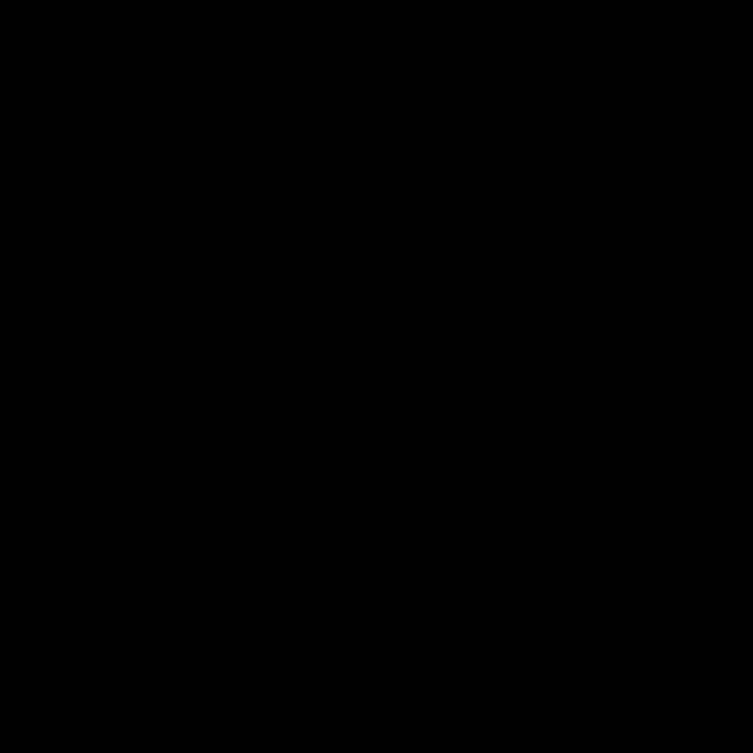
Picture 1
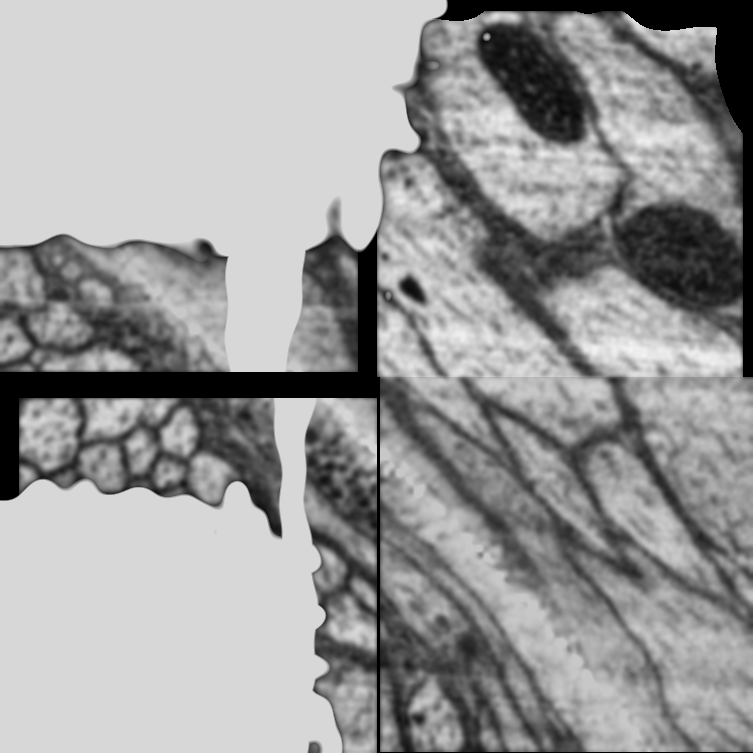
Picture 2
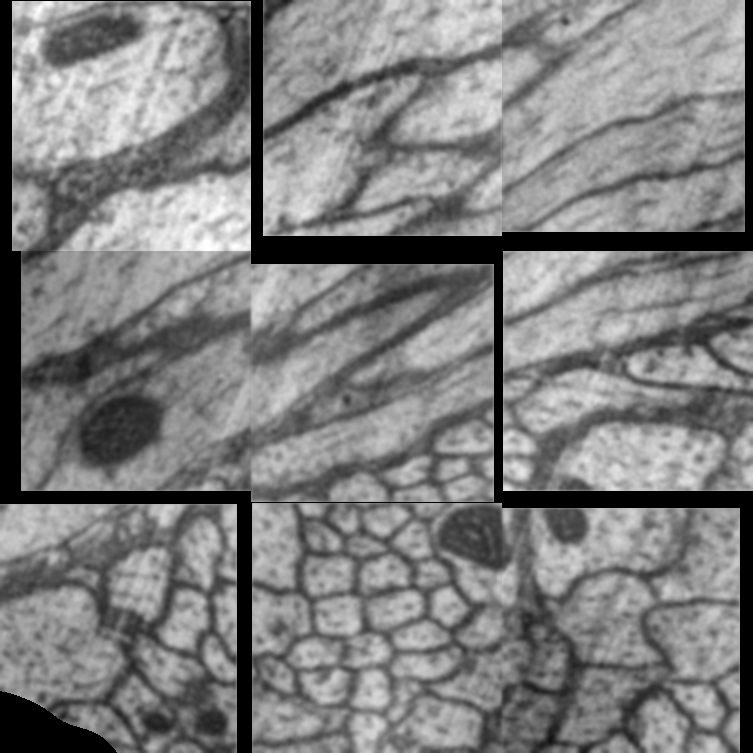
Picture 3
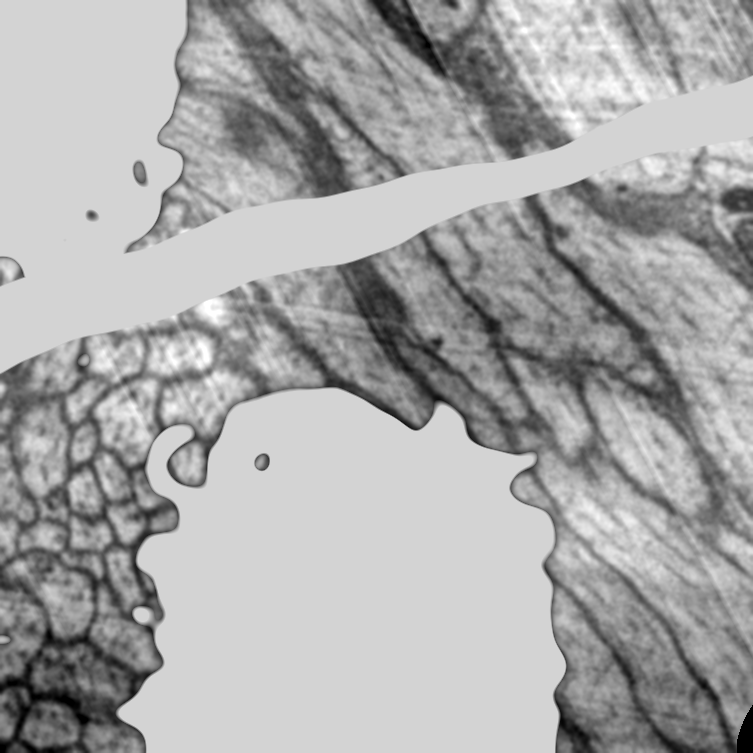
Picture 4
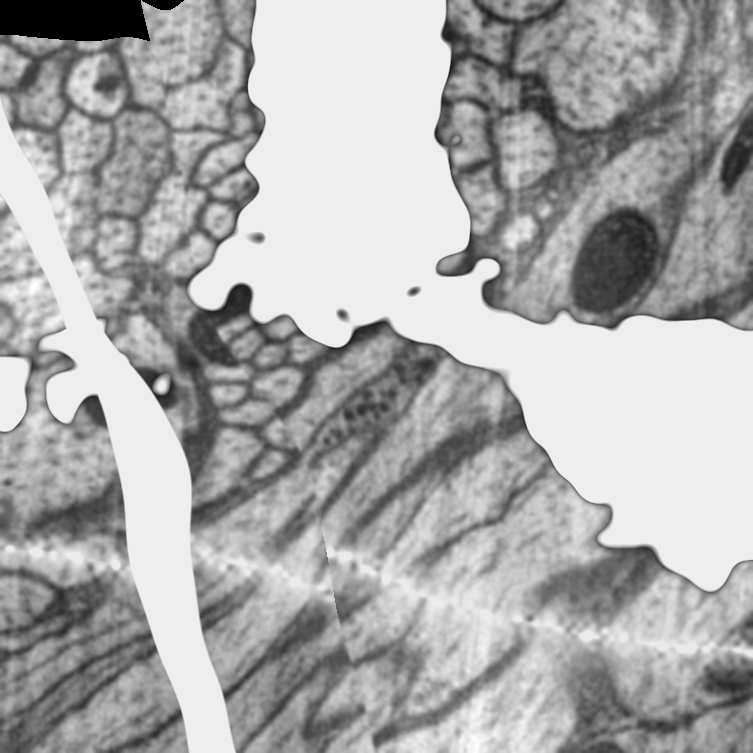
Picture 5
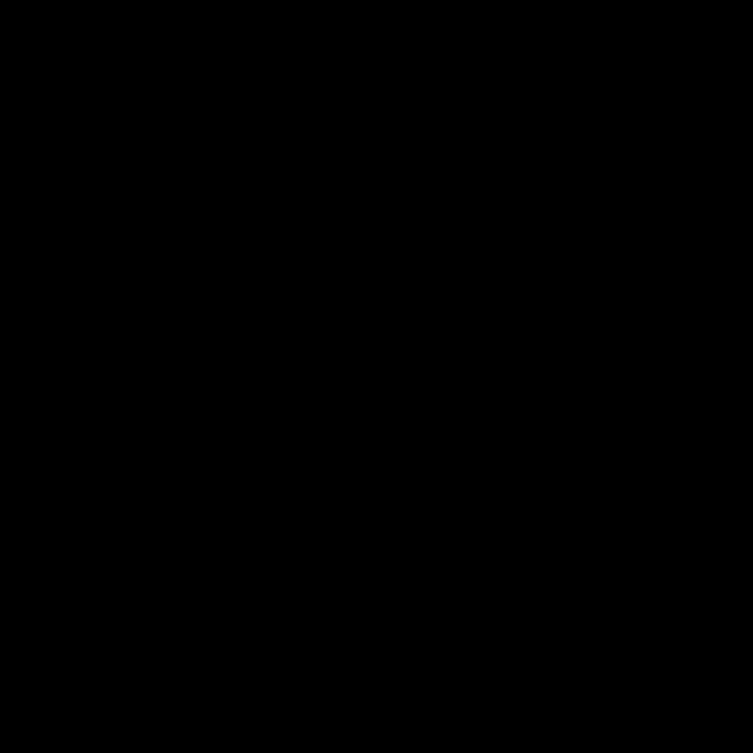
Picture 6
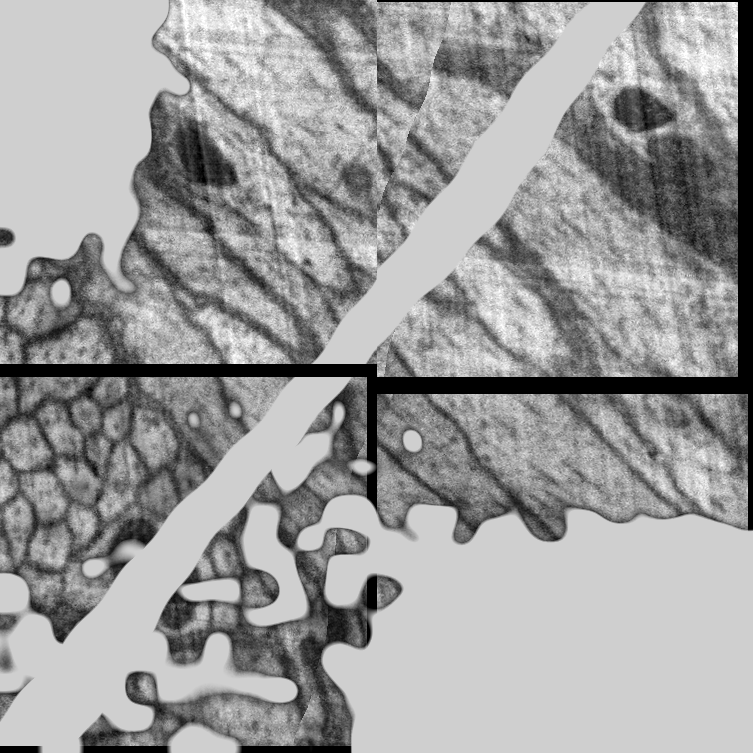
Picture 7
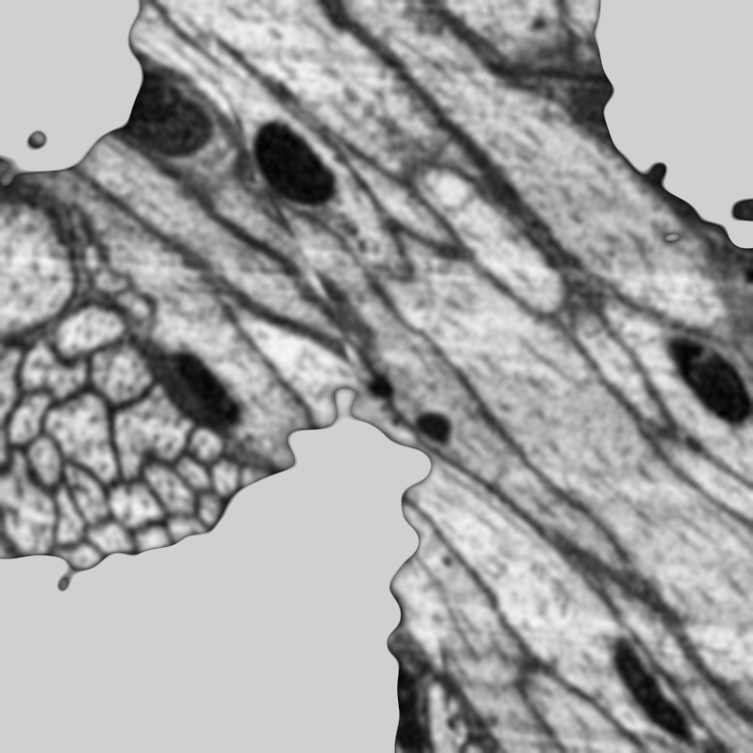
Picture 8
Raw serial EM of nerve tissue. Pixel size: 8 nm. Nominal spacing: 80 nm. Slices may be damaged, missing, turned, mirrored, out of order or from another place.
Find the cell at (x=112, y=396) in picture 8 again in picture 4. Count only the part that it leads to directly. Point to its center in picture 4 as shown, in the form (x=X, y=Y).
(x=191, y=352)

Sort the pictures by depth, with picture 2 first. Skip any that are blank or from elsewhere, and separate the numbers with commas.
2, 5, 3, 4, 7, 8

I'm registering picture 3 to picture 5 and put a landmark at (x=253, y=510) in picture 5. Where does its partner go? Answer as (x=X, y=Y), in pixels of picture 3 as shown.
(x=531, y=346)

